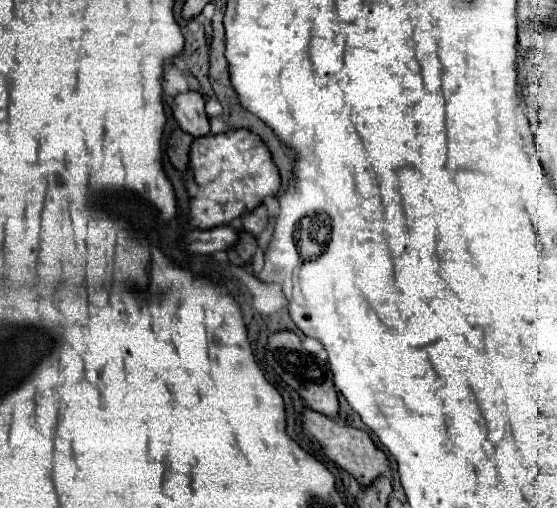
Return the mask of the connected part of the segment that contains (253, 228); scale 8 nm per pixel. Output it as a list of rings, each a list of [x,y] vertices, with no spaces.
[[[259,206],[253,212],[247,212],[247,216],[243,218],[243,228],[253,236],[261,234],[267,228],[267,224],[269,224],[269,214],[265,206]]]

